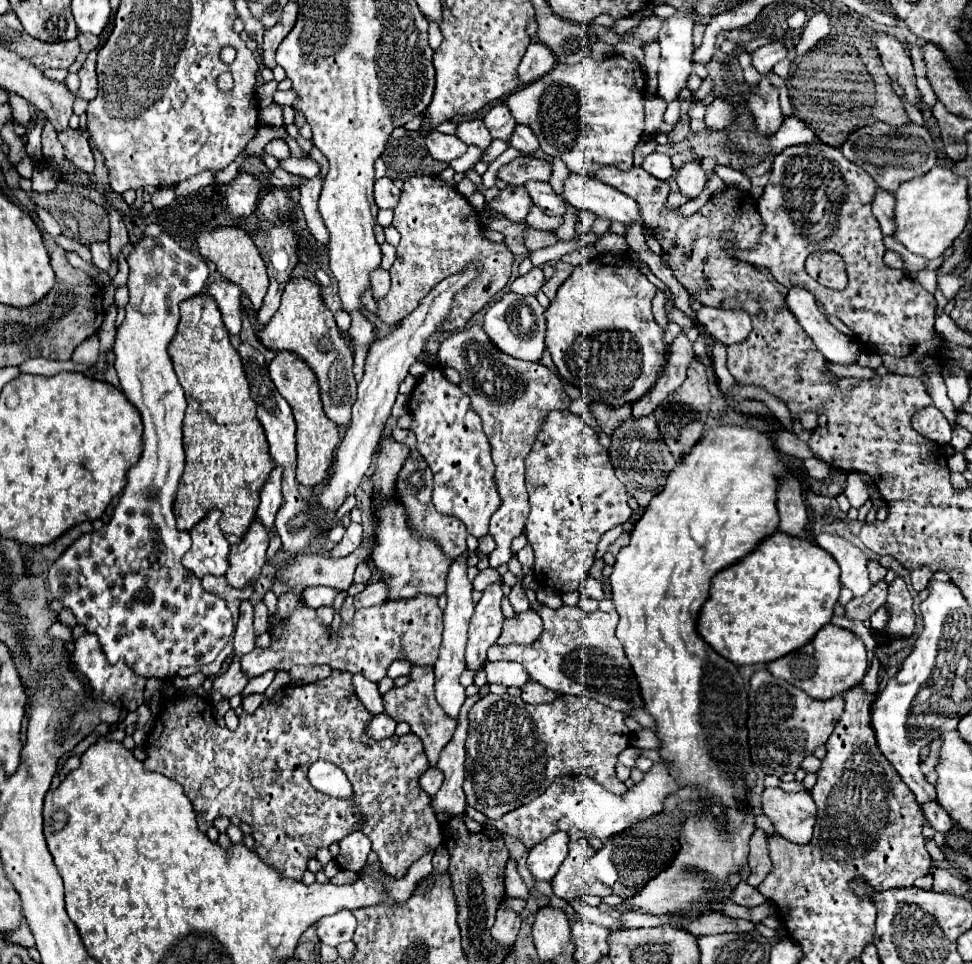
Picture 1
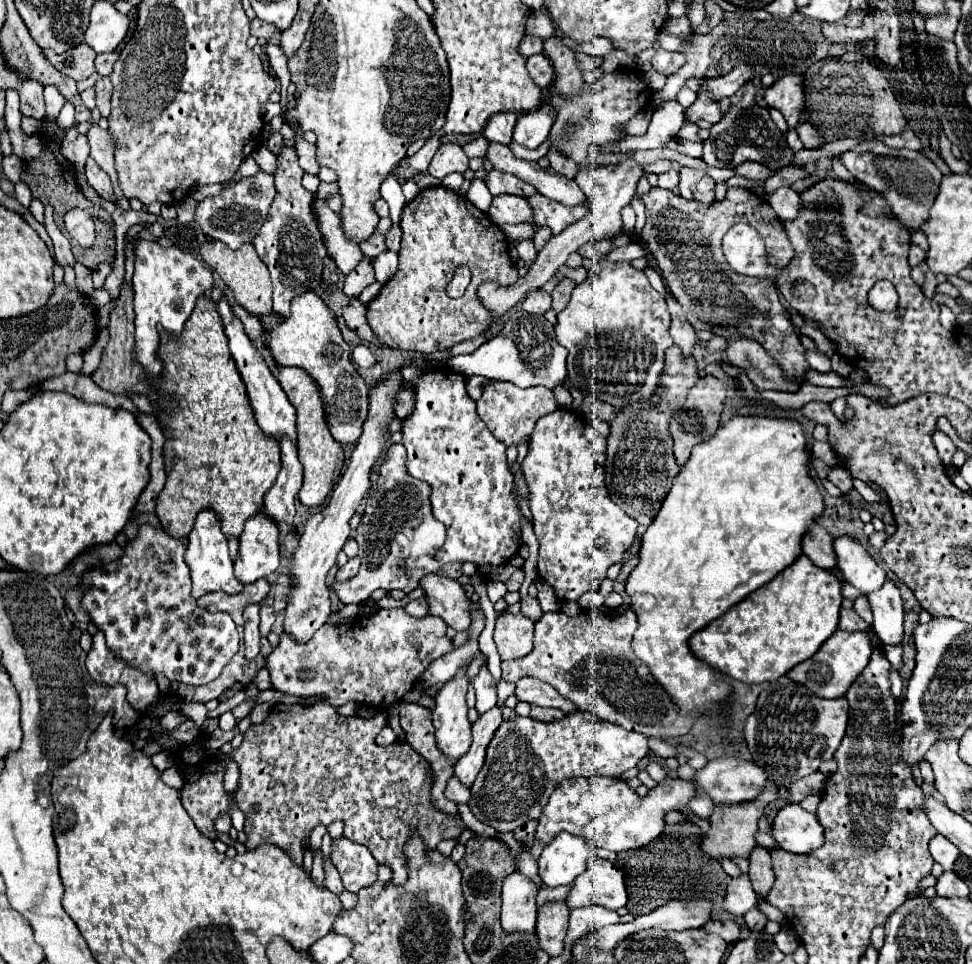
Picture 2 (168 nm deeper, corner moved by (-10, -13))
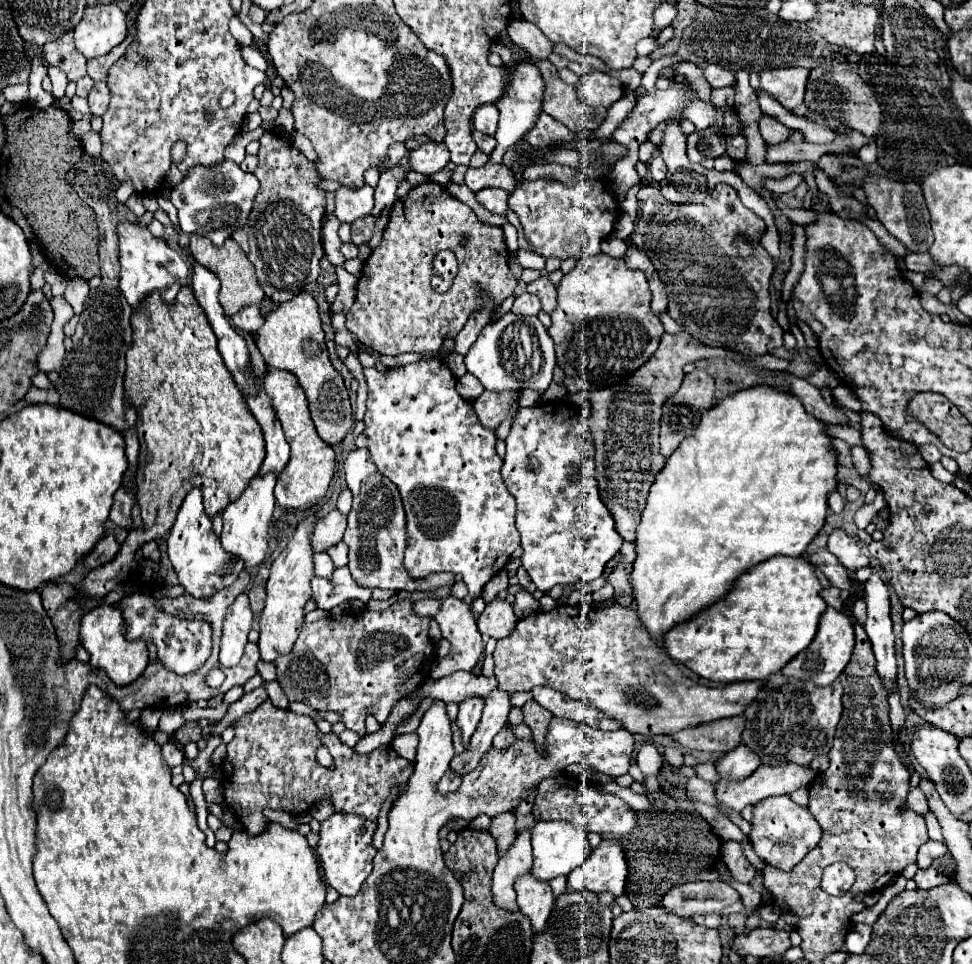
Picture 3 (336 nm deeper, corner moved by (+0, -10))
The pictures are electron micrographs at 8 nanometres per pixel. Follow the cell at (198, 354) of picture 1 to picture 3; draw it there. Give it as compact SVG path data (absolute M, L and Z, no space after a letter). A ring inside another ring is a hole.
M184 286L180 290L174 306L164 306L164 302L160 302L160 294L152 294L152 298L148 298L148 302L144 302L144 306L140 306L140 310L134 312L132 328L134 328L134 344L126 354L128 368L126 368L124 386L126 386L126 396L136 406L138 436L144 438L146 452L148 452L146 466L140 468L140 472L136 474L136 500L142 510L144 528L132 530L124 540L116 558L104 566L94 568L82 580L82 588L70 586L66 582L48 582L40 590L48 616L54 616L58 606L80 596L104 598L118 582L126 580L128 576L120 576L120 574L132 572L134 566L132 556L136 548L140 548L148 540L160 540L170 532L176 520L176 512L184 496L192 488L202 490L204 506L208 508L208 512L220 510L222 514L226 506L232 504L236 498L240 498L240 494L248 488L248 482L258 474L262 460L266 456L260 424L256 422L256 418L252 418L252 412L248 410L244 396L240 394L228 368L224 366L216 346L216 336L212 334L206 314L204 310L200 310L200 304L196 302L190 286Z

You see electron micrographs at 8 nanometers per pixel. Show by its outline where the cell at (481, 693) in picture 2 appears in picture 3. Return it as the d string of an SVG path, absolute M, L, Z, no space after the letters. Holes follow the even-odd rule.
M470 696L466 700L460 702L460 710L458 710L458 726L462 730L462 738L464 738L464 746L468 746L468 738L474 734L476 730L476 722L480 720L484 708L484 698L482 696Z

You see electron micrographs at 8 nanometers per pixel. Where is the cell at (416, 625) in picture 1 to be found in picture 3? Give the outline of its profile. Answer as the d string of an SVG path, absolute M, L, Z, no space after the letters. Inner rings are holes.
M400 600L382 612L366 610L360 616L344 614L340 618L330 616L330 618L322 618L312 624L304 624L304 630L300 632L298 642L294 644L292 652L274 660L276 680L282 686L282 690L290 702L292 700L304 702L304 704L312 706L314 710L334 710L342 716L342 722L346 724L346 728L356 730L358 734L366 734L366 728L364 728L366 714L374 714L378 718L378 722L386 722L392 706L428 678L430 666L436 662L434 644L428 638L430 622L432 622L430 616L412 614L410 600ZM412 658L422 658L422 670L412 668L408 672L408 676L402 676L402 672L408 670L408 664L412 662Z

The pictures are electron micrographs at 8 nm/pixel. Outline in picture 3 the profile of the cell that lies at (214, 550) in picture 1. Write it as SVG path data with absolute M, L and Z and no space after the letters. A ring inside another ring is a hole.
M198 488L188 492L188 496L184 498L178 510L176 524L168 534L168 556L178 574L180 584L194 598L214 596L218 590L230 586L244 568L240 566L240 560L232 558L232 554L224 554L224 548L220 546L220 538L212 530L212 520L204 512L202 492Z

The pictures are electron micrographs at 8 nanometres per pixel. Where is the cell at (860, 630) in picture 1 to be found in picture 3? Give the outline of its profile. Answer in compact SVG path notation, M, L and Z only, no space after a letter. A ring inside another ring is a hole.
M830 586L830 588L824 588L822 590L822 598L826 600L826 604L834 610L842 610L842 600L840 600L840 590L836 586Z

